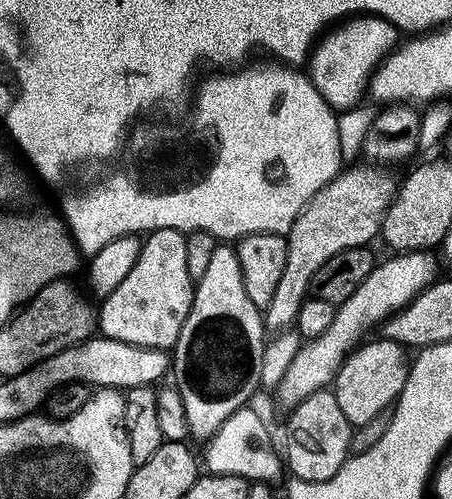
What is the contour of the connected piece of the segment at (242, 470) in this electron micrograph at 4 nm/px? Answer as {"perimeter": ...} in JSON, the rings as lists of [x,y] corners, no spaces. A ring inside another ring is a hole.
{"perimeter":[[[246,406],[235,410],[223,426],[215,435],[208,437],[203,452],[203,464],[210,473],[215,476],[241,476],[250,482],[274,482],[283,472],[283,460],[273,449],[273,444],[269,441],[269,428],[265,425],[265,420],[253,409],[253,406]]]}

